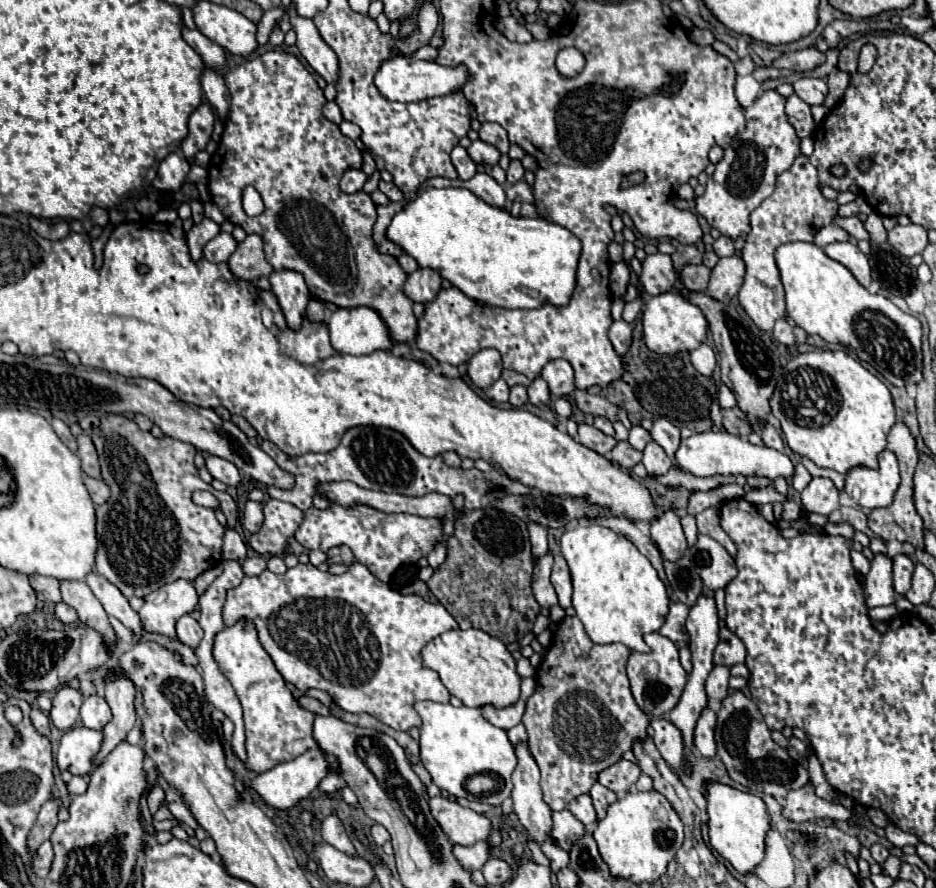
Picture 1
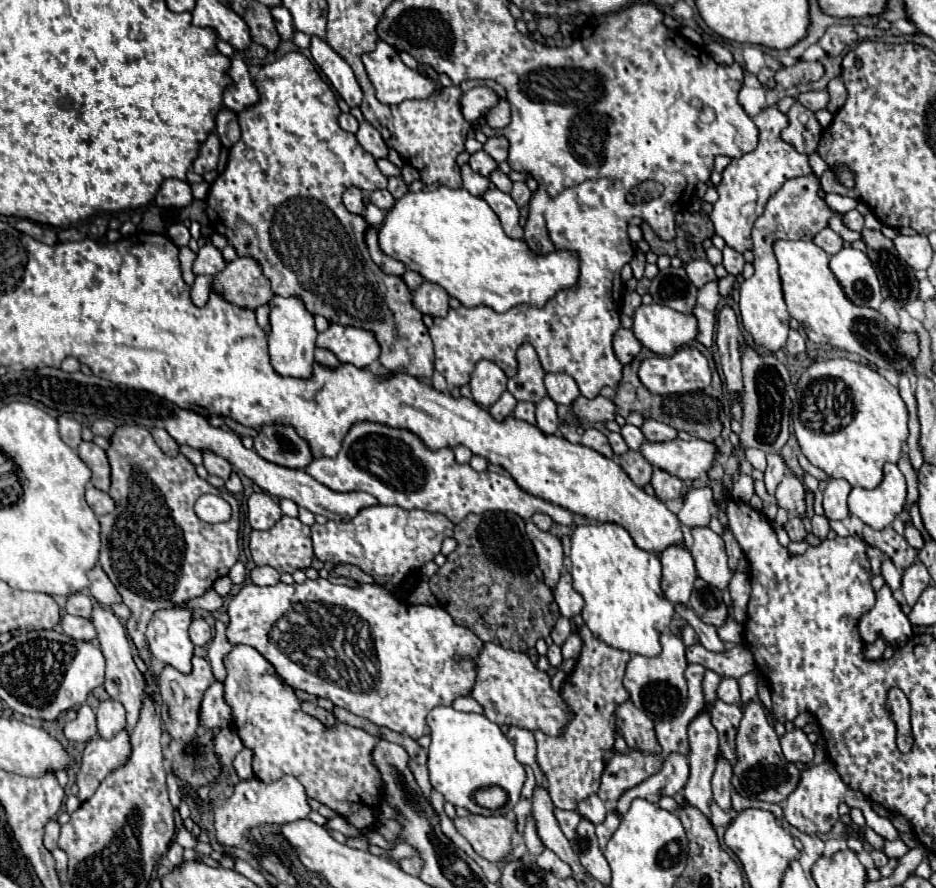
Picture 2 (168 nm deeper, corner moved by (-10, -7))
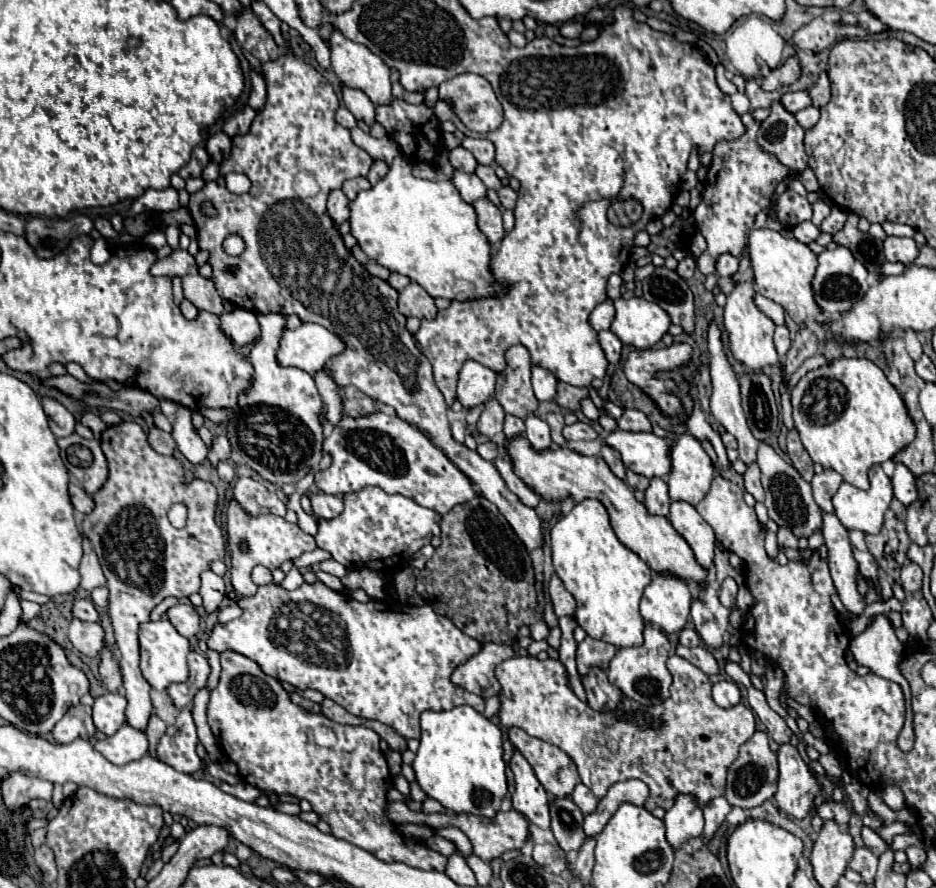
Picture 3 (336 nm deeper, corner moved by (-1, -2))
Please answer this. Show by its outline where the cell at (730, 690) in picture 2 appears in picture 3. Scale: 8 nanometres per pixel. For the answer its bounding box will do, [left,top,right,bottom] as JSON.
[712,680,740,708]

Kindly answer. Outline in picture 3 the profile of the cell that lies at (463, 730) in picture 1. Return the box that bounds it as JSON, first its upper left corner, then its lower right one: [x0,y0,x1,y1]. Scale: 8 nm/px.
[412,706,506,818]

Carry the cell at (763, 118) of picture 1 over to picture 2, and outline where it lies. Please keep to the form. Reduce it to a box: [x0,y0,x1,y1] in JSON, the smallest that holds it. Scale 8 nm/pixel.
[709,107,811,253]

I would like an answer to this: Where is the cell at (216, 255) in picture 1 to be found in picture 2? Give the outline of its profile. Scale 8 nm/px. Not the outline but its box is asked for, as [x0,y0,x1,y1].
[193,243,227,277]

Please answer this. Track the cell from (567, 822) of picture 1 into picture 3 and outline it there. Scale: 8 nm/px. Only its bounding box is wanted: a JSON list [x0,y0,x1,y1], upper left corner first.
[510,750,550,828]

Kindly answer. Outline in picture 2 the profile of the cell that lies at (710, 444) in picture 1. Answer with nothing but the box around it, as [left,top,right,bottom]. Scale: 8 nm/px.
[641,439,719,481]

